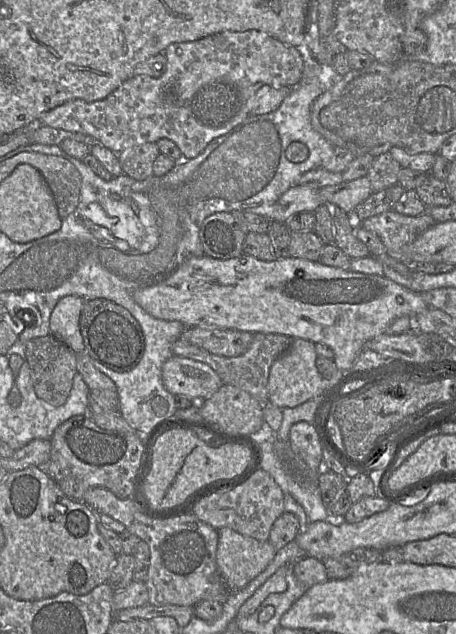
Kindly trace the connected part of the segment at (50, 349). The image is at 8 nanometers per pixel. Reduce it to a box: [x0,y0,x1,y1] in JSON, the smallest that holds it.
[25,334,77,407]

